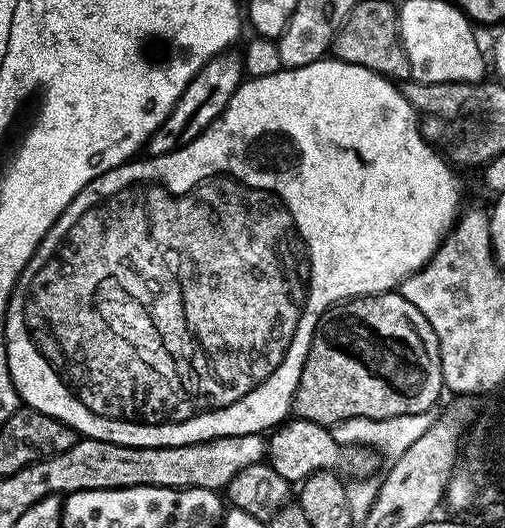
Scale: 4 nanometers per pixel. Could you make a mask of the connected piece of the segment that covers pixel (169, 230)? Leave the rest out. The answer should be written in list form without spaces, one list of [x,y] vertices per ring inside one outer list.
[[[227,175],[210,177],[202,184],[194,186],[189,193],[174,194],[161,185],[141,183],[126,187],[112,197],[103,198],[100,204],[94,206],[90,211],[86,211],[86,215],[82,215],[82,219],[78,219],[78,223],[74,223],[74,227],[70,227],[70,231],[64,236],[64,242],[56,248],[55,255],[48,260],[46,267],[42,267],[42,271],[38,271],[38,275],[34,275],[28,280],[28,289],[24,289],[24,329],[28,329],[28,341],[32,341],[32,349],[36,349],[36,353],[40,353],[40,361],[44,361],[44,365],[48,365],[48,369],[52,369],[52,377],[56,377],[56,381],[60,381],[60,385],[64,385],[64,393],[68,393],[68,397],[72,397],[72,401],[76,401],[76,405],[84,405],[84,409],[88,409],[88,413],[92,413],[92,417],[100,417],[100,421],[111,419],[111,421],[116,421],[116,425],[138,423],[138,427],[144,429],[164,429],[164,425],[184,425],[184,421],[200,421],[200,417],[208,417],[208,413],[224,413],[224,409],[232,409],[232,405],[240,405],[240,401],[244,401],[244,397],[252,397],[252,393],[256,393],[256,389],[264,389],[264,385],[268,385],[268,381],[272,381],[272,377],[276,377],[276,373],[280,373],[280,365],[284,365],[284,361],[288,361],[286,351],[290,347],[290,339],[294,339],[294,331],[300,322],[300,316],[304,310],[304,300],[307,297],[308,251],[304,247],[300,232],[296,230],[296,224],[290,211],[276,194],[268,193],[265,189],[255,189],[244,185],[235,177]]]

